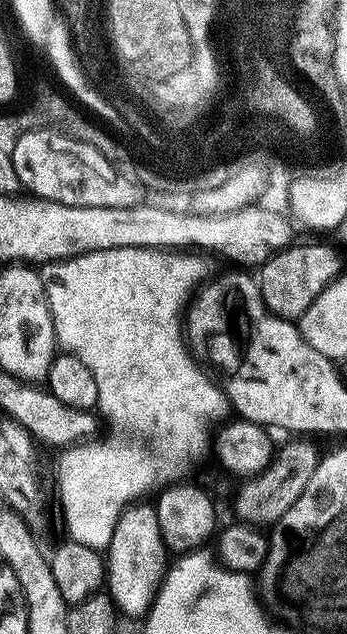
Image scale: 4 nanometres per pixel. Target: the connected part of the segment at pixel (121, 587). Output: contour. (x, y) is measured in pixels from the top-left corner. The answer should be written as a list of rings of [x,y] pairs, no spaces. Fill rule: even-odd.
[[[136,501],[124,509],[115,525],[106,550],[106,591],[111,595],[117,610],[129,613],[132,617],[143,618],[151,609],[160,582],[168,570],[164,545],[158,523],[157,511],[153,504]]]

